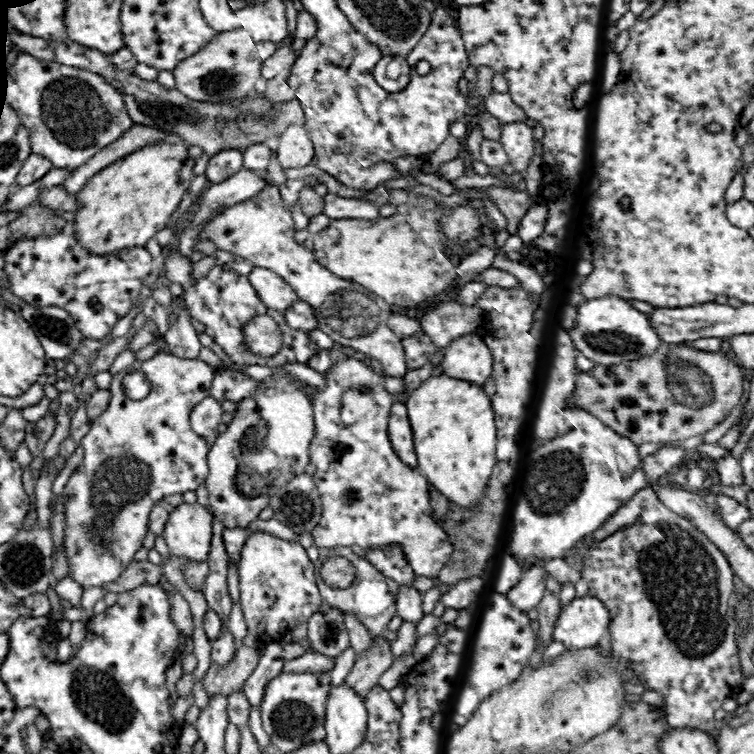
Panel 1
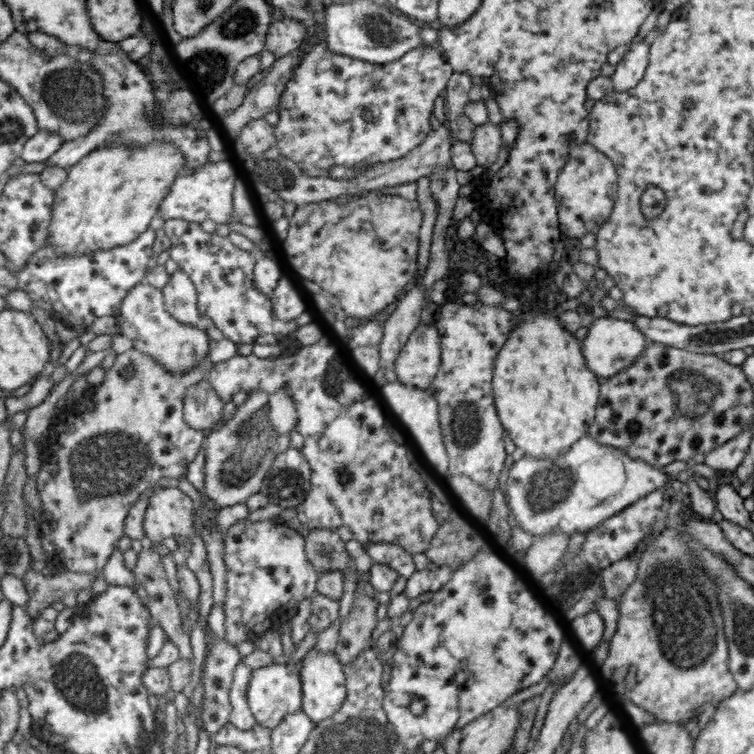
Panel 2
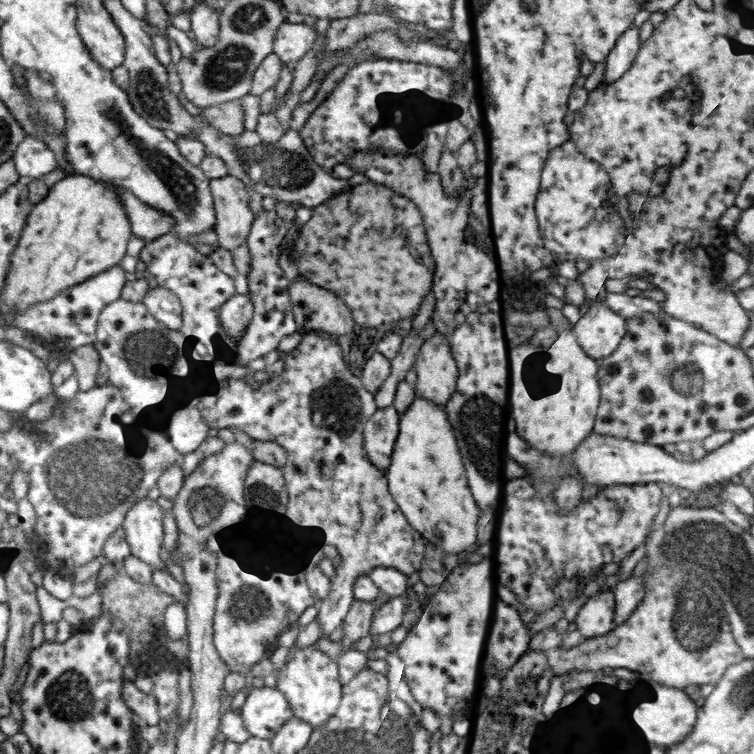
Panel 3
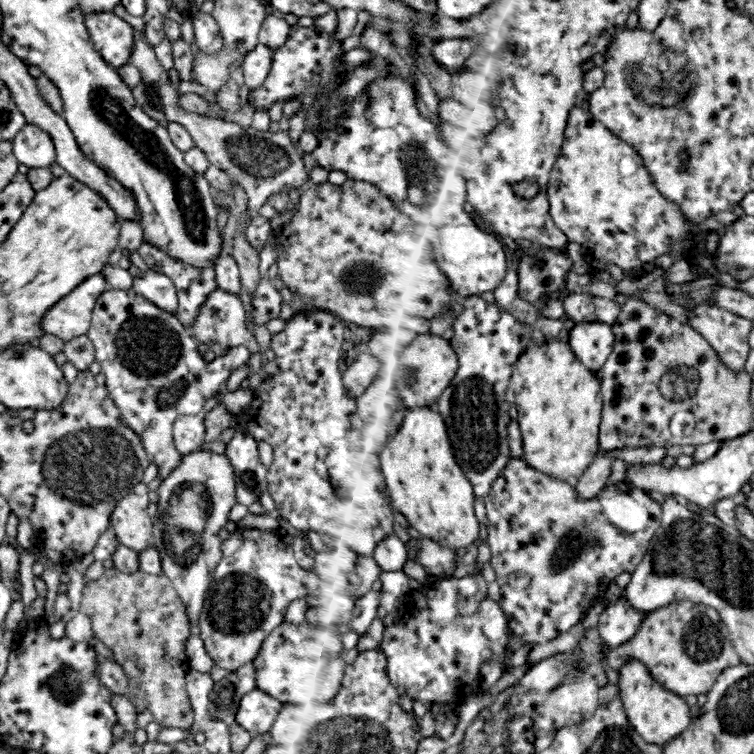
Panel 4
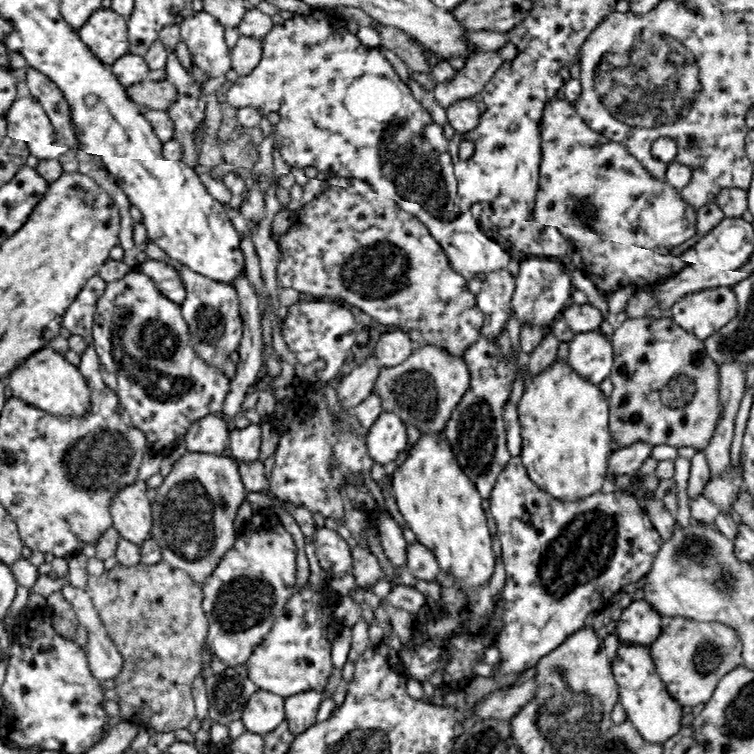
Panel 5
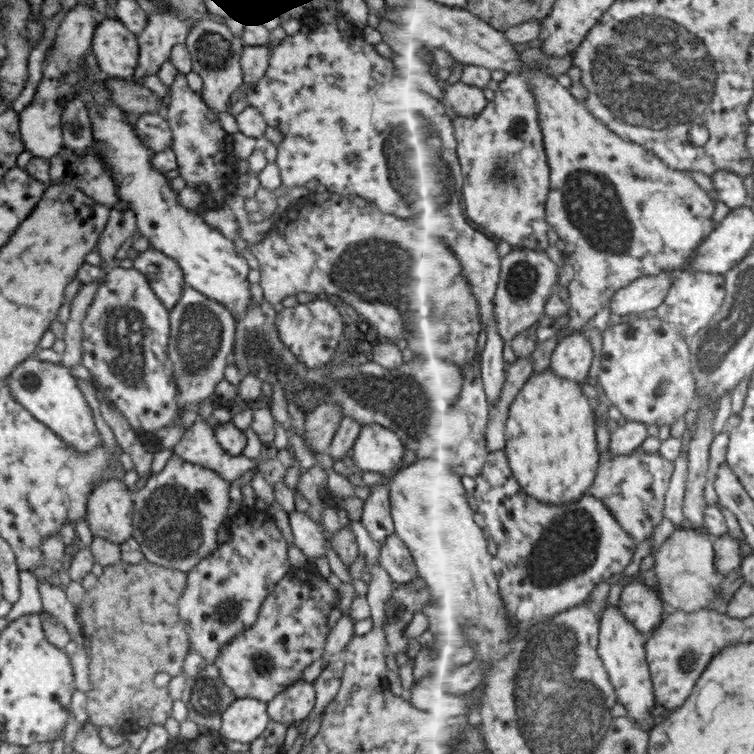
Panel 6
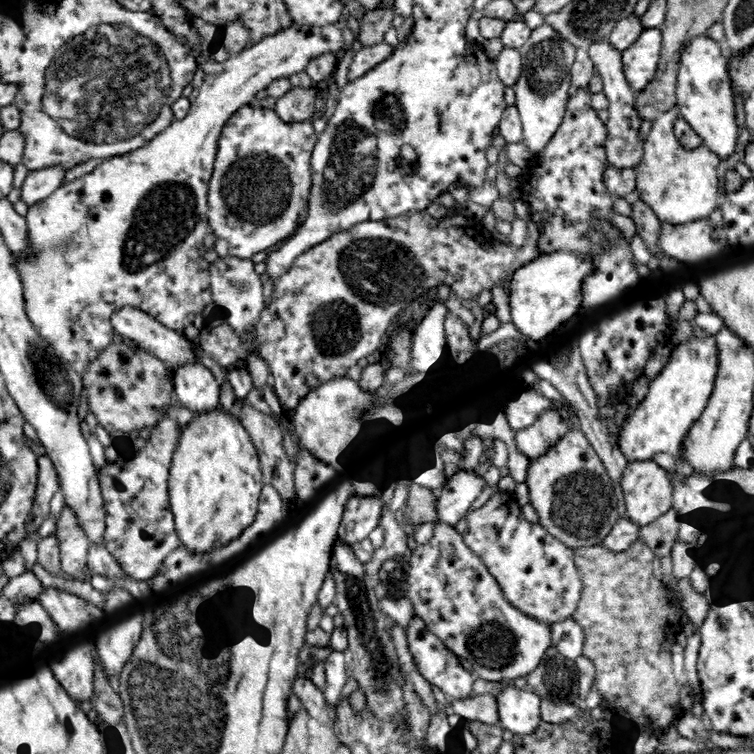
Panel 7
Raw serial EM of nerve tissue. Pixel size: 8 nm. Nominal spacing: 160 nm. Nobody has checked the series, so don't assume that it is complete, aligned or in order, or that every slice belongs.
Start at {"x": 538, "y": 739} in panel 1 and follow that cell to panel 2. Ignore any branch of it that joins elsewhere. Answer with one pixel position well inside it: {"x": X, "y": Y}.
{"x": 488, "y": 737}

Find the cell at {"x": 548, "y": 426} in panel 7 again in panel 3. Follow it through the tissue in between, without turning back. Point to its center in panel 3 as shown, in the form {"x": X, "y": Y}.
{"x": 187, "y": 430}

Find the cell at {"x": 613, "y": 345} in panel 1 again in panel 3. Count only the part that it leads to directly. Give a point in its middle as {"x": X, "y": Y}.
{"x": 599, "y": 331}

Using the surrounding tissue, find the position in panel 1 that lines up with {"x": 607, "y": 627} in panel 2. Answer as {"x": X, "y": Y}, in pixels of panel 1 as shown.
{"x": 613, "y": 619}

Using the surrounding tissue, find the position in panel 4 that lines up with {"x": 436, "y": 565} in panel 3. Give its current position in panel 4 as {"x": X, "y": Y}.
{"x": 431, "y": 546}

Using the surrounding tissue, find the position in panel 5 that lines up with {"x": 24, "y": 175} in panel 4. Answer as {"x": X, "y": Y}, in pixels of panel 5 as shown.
{"x": 36, "y": 171}

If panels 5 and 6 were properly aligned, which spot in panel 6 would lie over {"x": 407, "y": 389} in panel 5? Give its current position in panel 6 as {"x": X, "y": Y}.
{"x": 397, "y": 394}

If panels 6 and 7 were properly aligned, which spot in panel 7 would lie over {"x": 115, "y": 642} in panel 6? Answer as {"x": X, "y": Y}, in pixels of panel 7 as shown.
{"x": 635, "y": 630}

